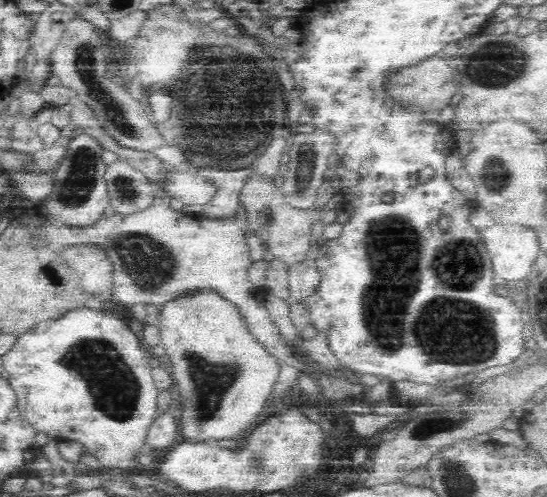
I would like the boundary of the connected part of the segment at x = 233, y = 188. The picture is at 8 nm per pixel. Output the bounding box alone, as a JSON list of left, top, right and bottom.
[201,167,254,219]

